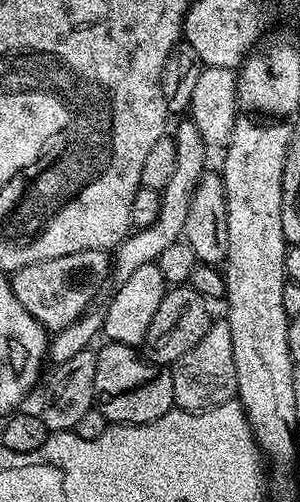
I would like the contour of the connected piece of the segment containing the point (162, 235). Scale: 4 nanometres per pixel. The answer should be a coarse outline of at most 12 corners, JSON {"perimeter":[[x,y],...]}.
{"perimeter":[[197,124],[173,137],[177,164],[161,191],[161,212],[114,251],[122,280],[158,263],[183,238],[193,192],[208,169]]}

